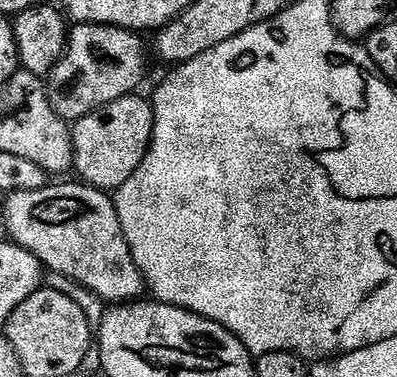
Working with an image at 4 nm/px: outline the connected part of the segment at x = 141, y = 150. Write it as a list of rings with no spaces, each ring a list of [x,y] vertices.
[[[138,97],[117,98],[73,123],[73,169],[78,170],[77,177],[83,183],[98,190],[114,192],[140,168],[153,136],[154,107],[147,99],[145,102]]]

